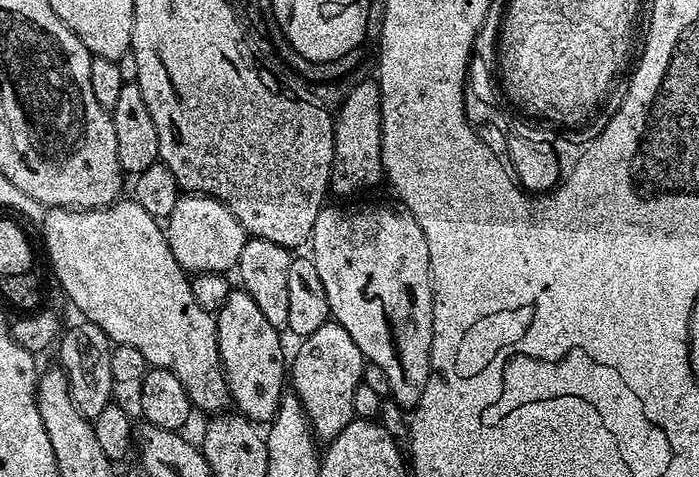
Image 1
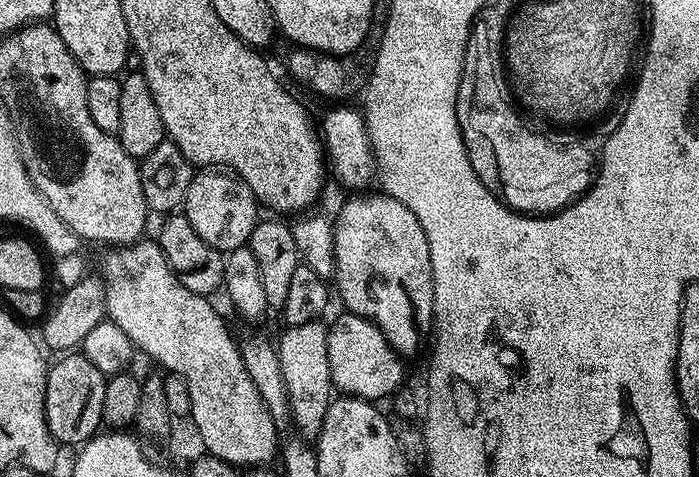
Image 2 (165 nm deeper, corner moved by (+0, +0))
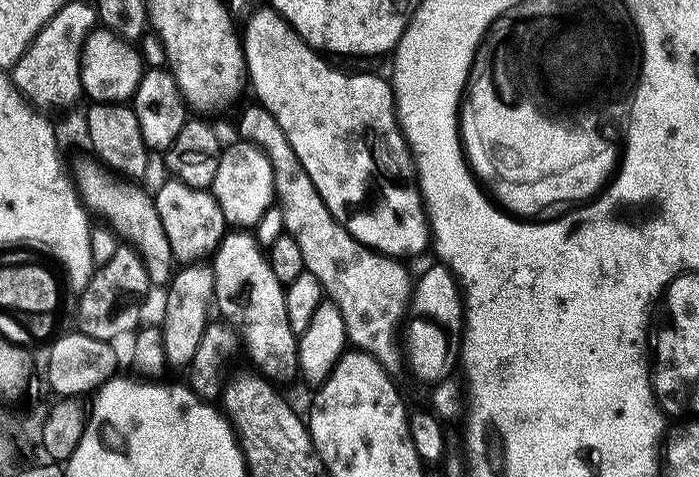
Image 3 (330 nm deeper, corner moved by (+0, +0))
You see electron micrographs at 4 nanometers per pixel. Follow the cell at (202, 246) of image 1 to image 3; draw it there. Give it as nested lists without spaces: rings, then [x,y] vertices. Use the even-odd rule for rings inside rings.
[[[239,142],[223,149],[220,153],[218,170],[214,170],[214,180],[210,189],[212,197],[224,215],[224,224],[236,230],[255,229],[258,218],[273,207],[276,191],[274,174],[270,162],[258,145],[251,142]]]

